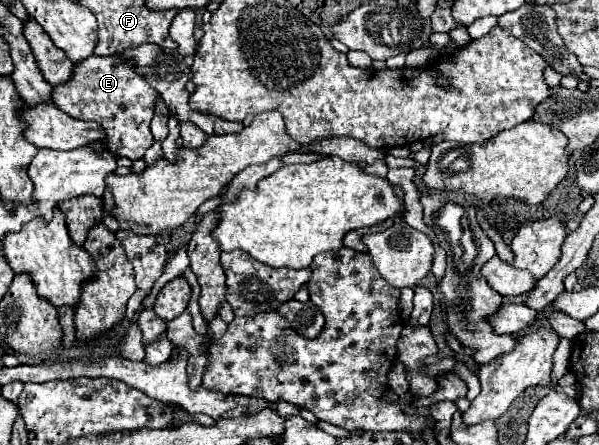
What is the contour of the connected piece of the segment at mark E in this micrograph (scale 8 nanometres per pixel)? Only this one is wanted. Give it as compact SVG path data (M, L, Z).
M89 56L73 64L73 76L65 84L57 84L51 92L57 108L73 118L93 120L105 128L105 144L109 152L127 156L129 160L143 158L145 150L153 144L149 122L153 118L153 104L157 90L151 88L141 74L131 68L131 62L111 56Z

